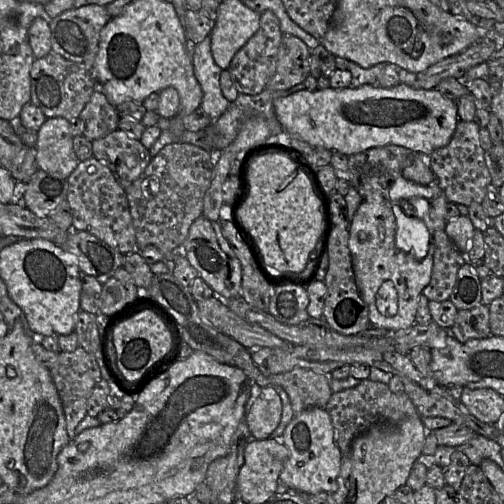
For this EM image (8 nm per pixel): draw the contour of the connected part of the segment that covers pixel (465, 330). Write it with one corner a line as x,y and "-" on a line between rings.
480,304
469,310
458,310
453,326
447,330
461,343
489,337
489,306

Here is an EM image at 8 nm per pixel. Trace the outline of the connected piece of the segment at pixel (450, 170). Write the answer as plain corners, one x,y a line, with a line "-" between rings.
459,120
449,144
429,155
430,168
448,202
467,207
473,203
481,204
487,187
491,184
491,176
485,161
485,150
480,143
480,128
474,121

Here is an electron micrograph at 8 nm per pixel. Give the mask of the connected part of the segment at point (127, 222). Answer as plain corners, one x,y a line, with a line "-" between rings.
91,157
80,161
66,180
66,200
73,217
72,231
86,231
124,255
136,251
135,228
126,192
109,168

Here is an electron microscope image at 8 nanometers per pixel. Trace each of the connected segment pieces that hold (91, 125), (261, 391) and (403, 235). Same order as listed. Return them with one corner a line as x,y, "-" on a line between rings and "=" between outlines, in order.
97,87
81,111
79,119
83,123
83,135
94,141
118,129
120,116
106,95
=
251,384
245,420
253,439
270,438
280,423
282,411
282,401
275,387
=
393,205
396,222
395,245
417,260
422,260
428,253
430,234
422,218
408,216
399,205

